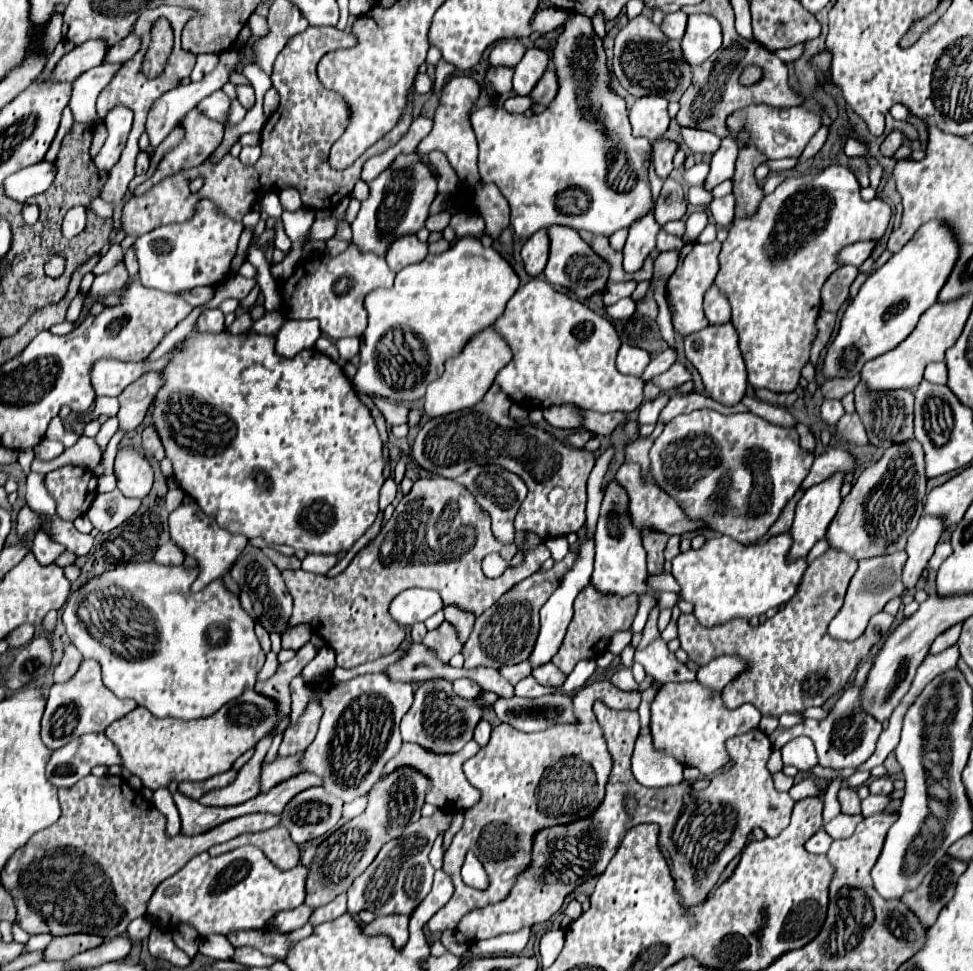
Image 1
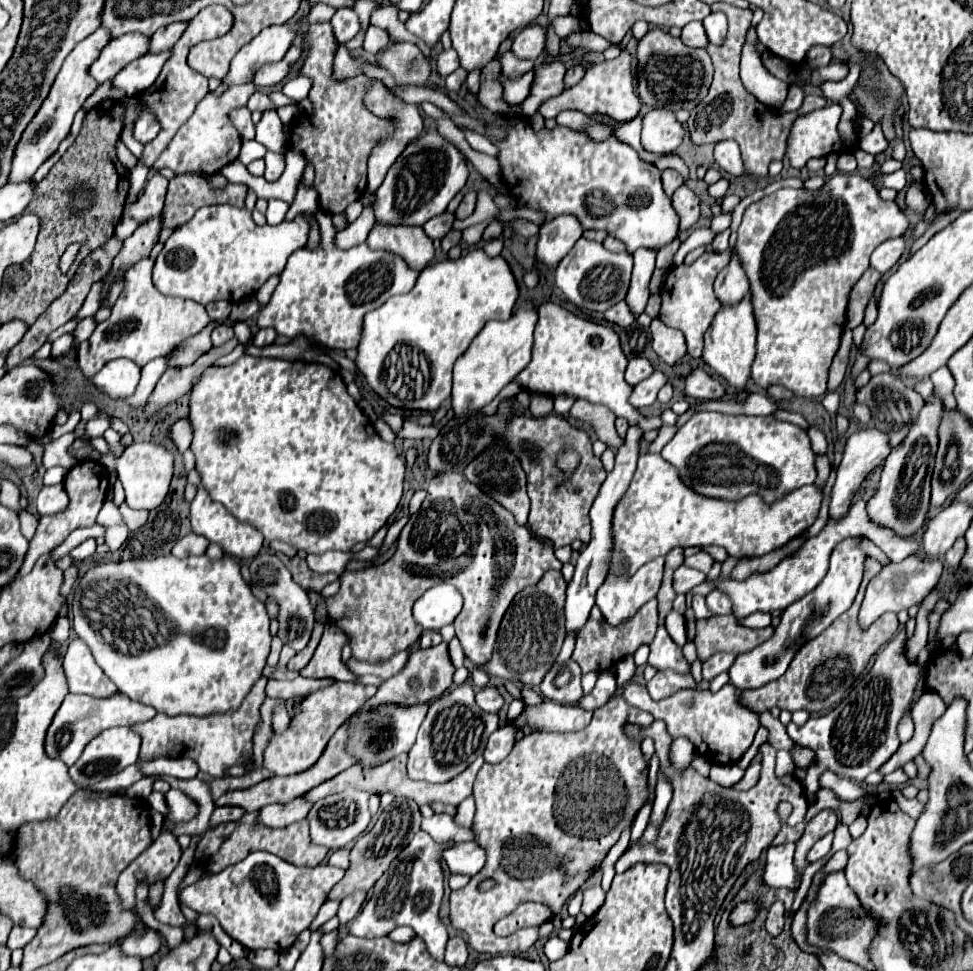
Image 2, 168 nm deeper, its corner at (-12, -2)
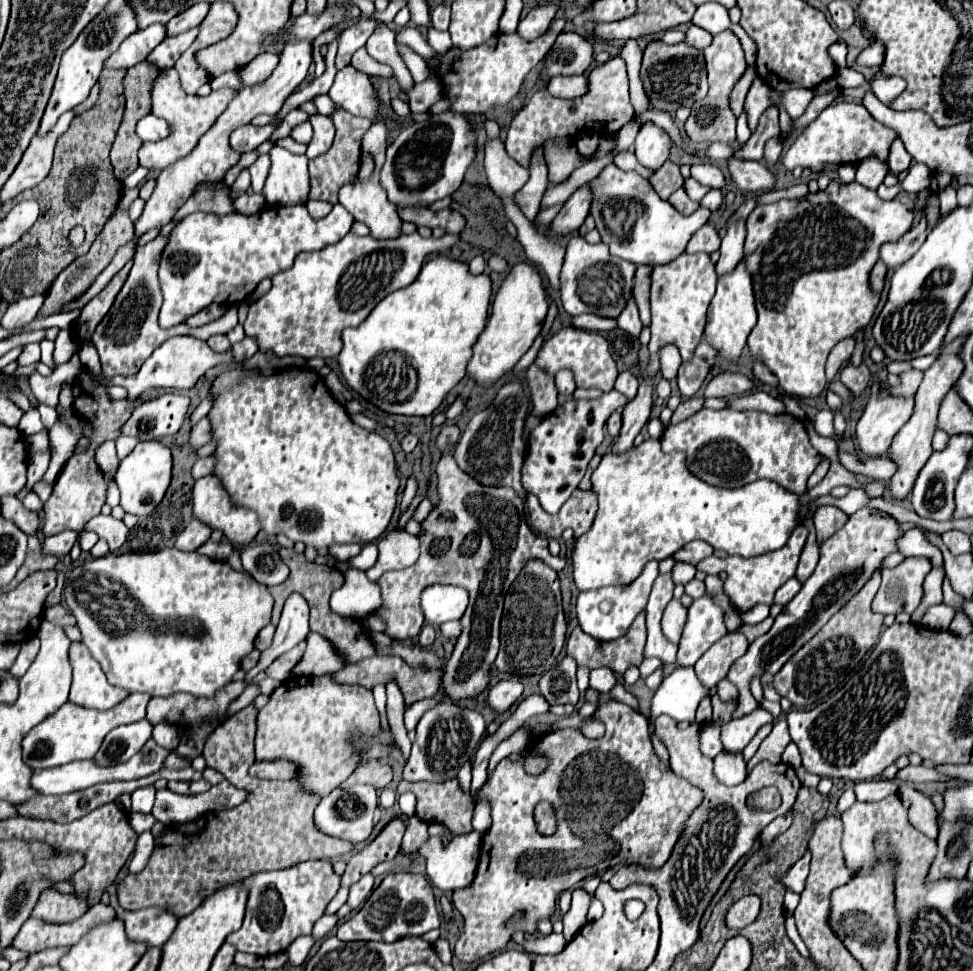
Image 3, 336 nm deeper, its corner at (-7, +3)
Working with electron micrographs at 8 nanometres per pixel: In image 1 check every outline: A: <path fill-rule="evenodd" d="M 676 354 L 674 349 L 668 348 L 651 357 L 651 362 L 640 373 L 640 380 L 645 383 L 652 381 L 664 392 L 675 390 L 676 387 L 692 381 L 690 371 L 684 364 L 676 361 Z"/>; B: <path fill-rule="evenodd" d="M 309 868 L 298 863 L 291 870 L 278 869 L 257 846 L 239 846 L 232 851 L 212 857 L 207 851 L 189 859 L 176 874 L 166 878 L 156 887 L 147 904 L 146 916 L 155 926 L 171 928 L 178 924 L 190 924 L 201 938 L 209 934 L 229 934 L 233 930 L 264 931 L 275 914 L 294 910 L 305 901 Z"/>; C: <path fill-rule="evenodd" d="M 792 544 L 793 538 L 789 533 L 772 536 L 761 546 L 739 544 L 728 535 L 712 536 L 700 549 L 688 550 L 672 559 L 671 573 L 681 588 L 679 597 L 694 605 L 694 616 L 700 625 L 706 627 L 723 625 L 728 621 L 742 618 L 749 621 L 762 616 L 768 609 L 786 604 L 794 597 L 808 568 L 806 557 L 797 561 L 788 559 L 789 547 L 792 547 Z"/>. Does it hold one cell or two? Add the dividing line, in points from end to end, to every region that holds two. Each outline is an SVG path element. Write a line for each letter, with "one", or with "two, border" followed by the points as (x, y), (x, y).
A: two, border (676, 361), (665, 371), (650, 380)
B: one
C: one

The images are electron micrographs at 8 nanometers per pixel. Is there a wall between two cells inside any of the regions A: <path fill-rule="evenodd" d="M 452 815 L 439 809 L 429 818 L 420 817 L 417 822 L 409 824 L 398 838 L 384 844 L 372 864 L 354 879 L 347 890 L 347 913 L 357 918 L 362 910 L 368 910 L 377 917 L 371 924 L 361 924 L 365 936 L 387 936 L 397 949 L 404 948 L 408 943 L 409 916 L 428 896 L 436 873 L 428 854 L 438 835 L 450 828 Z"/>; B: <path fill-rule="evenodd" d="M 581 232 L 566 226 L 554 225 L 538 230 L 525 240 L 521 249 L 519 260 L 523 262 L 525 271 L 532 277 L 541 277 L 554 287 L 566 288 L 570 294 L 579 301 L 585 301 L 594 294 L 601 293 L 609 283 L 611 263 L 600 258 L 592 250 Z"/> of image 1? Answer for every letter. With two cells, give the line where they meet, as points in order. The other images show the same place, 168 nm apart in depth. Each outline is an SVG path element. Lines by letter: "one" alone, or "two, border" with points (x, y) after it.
A: two, border (408, 916), (392, 913), (377, 917)
B: two, border (547, 228), (549, 249), (543, 273)

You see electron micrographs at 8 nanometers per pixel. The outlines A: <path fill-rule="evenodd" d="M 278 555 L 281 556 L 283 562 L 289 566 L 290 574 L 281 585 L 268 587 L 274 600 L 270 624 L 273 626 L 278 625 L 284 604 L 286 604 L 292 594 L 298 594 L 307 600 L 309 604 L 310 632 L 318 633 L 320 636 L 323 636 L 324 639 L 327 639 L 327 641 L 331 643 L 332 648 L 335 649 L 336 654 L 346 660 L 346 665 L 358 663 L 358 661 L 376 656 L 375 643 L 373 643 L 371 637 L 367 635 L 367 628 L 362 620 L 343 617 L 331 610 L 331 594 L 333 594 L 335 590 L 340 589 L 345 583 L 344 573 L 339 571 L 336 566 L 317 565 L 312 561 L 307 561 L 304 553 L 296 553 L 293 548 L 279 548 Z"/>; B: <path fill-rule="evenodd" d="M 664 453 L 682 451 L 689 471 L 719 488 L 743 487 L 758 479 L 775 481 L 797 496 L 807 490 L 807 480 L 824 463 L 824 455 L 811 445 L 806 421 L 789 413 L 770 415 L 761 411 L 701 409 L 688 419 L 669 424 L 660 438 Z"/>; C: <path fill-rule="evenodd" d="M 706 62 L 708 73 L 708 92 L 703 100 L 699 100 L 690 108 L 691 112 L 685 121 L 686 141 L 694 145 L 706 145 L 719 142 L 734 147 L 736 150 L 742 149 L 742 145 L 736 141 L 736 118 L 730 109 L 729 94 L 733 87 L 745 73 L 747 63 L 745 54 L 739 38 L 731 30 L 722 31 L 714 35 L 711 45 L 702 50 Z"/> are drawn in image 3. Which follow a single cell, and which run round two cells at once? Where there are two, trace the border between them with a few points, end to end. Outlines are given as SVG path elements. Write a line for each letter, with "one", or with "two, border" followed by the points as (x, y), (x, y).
A: one
B: one
C: one

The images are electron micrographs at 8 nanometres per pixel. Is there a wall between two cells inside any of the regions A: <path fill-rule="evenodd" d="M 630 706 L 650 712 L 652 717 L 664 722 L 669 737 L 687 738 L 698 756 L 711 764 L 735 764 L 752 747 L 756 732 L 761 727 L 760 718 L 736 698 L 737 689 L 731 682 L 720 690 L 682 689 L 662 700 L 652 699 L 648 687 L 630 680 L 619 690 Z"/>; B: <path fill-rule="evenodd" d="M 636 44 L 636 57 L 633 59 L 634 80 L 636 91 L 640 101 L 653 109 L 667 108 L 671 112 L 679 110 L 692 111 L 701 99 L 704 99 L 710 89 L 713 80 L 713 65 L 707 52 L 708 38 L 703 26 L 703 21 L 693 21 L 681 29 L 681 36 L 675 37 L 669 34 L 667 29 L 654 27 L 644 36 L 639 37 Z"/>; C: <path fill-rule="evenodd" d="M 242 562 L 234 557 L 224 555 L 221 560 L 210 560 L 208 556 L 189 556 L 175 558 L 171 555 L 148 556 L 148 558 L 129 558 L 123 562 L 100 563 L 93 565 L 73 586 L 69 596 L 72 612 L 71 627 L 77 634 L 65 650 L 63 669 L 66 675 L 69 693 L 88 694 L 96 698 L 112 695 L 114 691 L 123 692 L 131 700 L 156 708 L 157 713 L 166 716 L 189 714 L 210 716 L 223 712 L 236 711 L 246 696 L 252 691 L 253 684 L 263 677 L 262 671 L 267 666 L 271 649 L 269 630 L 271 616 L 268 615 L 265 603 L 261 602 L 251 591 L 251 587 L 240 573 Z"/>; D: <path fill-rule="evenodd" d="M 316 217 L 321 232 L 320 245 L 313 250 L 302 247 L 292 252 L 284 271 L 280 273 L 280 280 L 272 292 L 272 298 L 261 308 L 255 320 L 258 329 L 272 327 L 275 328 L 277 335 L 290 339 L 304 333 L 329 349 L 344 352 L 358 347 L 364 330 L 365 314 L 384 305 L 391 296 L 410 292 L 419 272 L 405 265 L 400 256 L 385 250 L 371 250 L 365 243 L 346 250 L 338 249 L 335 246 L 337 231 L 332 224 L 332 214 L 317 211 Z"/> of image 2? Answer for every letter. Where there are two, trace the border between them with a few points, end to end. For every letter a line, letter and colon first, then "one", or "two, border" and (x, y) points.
A: one
B: two, border (679, 37), (685, 45), (705, 48)
C: two, border (77, 638), (85, 643), (97, 665), (117, 690)
D: one

